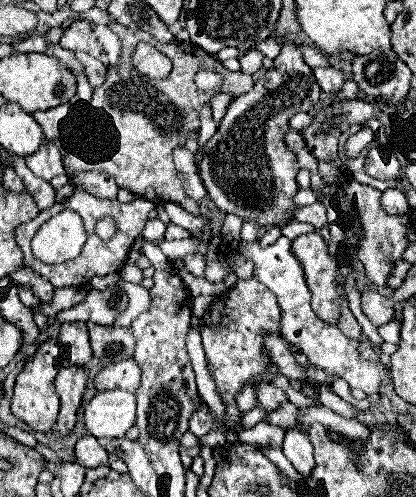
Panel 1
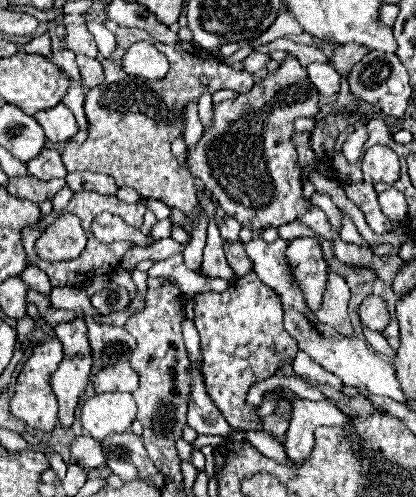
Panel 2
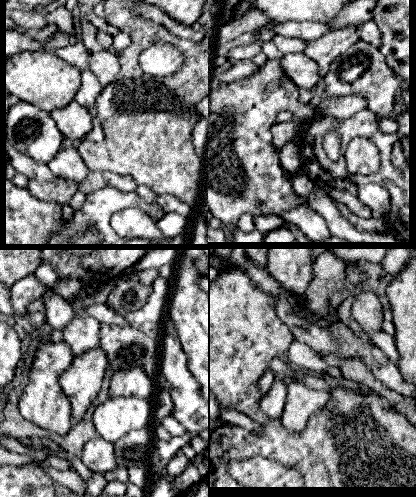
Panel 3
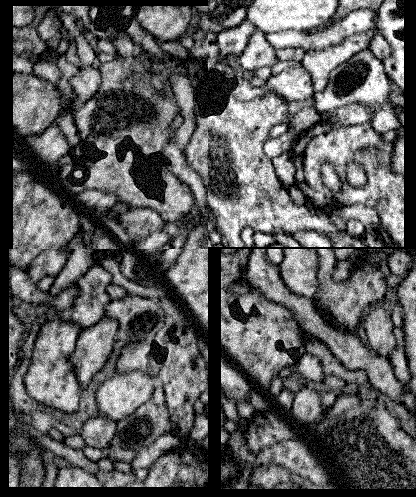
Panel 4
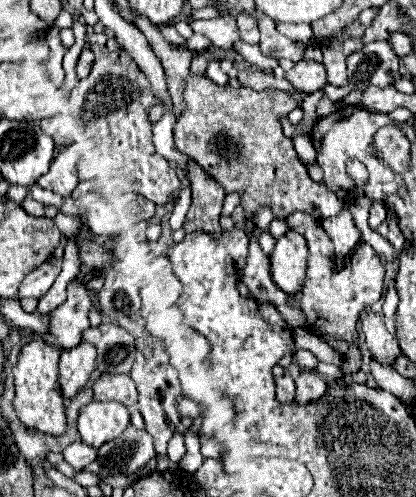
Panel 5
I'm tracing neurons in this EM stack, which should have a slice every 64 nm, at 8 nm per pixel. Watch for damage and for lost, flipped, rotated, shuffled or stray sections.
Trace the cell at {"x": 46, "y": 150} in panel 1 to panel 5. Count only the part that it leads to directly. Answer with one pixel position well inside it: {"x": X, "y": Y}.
{"x": 62, "y": 178}

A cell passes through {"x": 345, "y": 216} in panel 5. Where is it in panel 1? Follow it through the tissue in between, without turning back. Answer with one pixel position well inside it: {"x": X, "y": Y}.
{"x": 316, "y": 214}

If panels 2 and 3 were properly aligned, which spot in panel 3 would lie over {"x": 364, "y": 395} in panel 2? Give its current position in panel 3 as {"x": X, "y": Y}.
{"x": 357, "y": 383}

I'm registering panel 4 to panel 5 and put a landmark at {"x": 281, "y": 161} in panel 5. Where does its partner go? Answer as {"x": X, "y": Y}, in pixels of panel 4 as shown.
{"x": 259, "y": 175}

